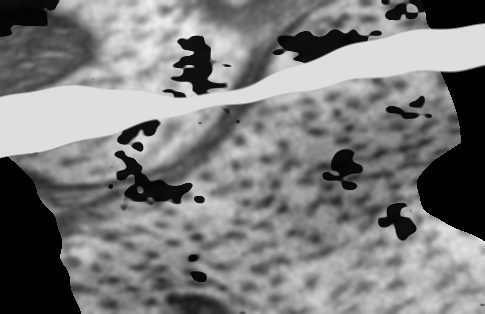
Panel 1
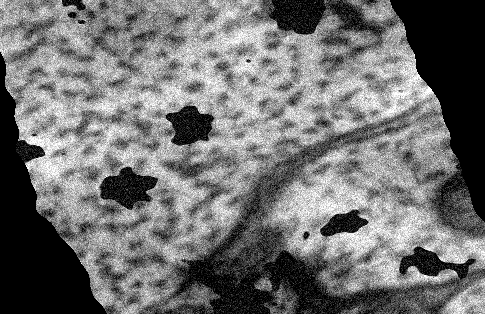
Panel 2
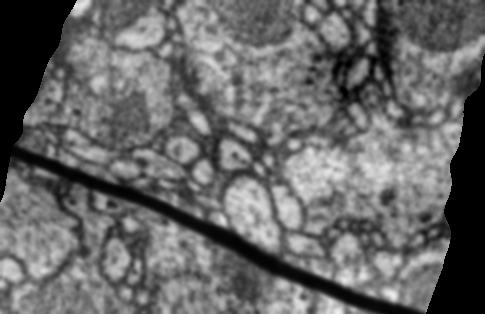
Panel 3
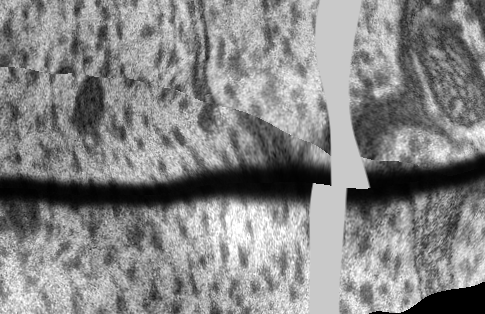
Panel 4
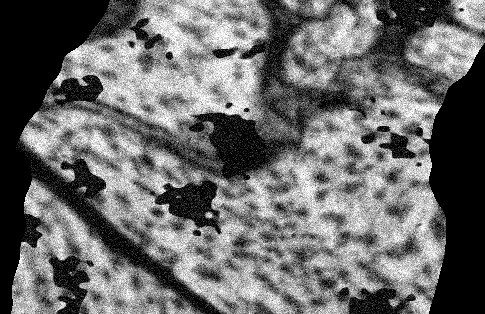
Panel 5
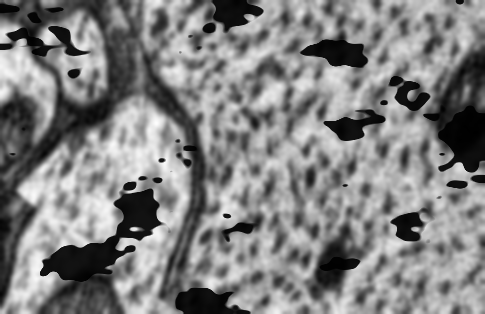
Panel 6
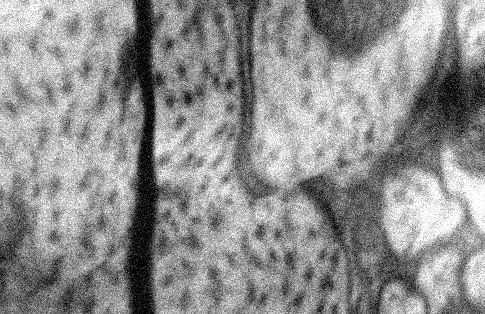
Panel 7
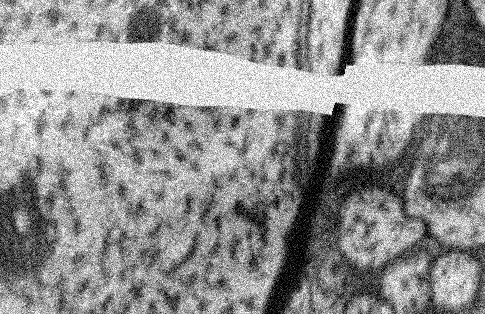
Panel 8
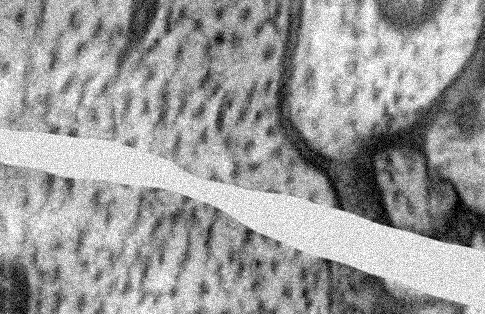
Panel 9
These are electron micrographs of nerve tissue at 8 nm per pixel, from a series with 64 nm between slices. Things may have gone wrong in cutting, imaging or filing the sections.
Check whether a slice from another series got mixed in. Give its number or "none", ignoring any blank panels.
3

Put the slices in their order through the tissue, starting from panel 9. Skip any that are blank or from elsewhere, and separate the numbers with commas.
9, 1, 6, 7, 8, 5, 2, 4

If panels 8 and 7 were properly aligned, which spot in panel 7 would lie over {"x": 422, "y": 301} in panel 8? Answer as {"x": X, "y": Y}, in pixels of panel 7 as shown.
{"x": 453, "y": 293}

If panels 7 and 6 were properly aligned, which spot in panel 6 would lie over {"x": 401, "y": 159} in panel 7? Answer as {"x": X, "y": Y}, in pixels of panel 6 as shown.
{"x": 90, "y": 120}

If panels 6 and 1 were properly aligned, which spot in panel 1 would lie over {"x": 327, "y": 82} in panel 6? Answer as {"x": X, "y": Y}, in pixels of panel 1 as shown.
{"x": 337, "y": 238}

